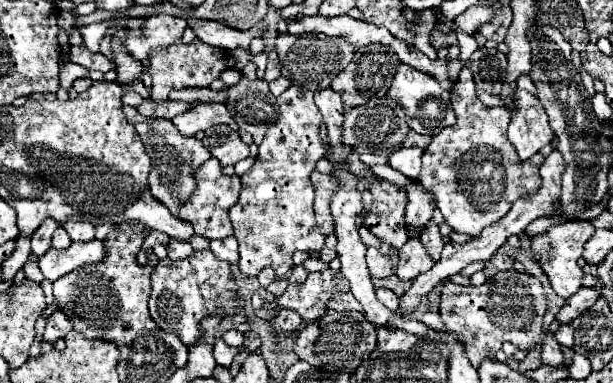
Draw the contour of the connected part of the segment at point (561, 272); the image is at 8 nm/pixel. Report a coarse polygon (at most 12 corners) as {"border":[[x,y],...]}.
{"border":[[585,220],[555,224],[531,238],[531,256],[551,288],[571,298],[577,266],[595,228]]}

